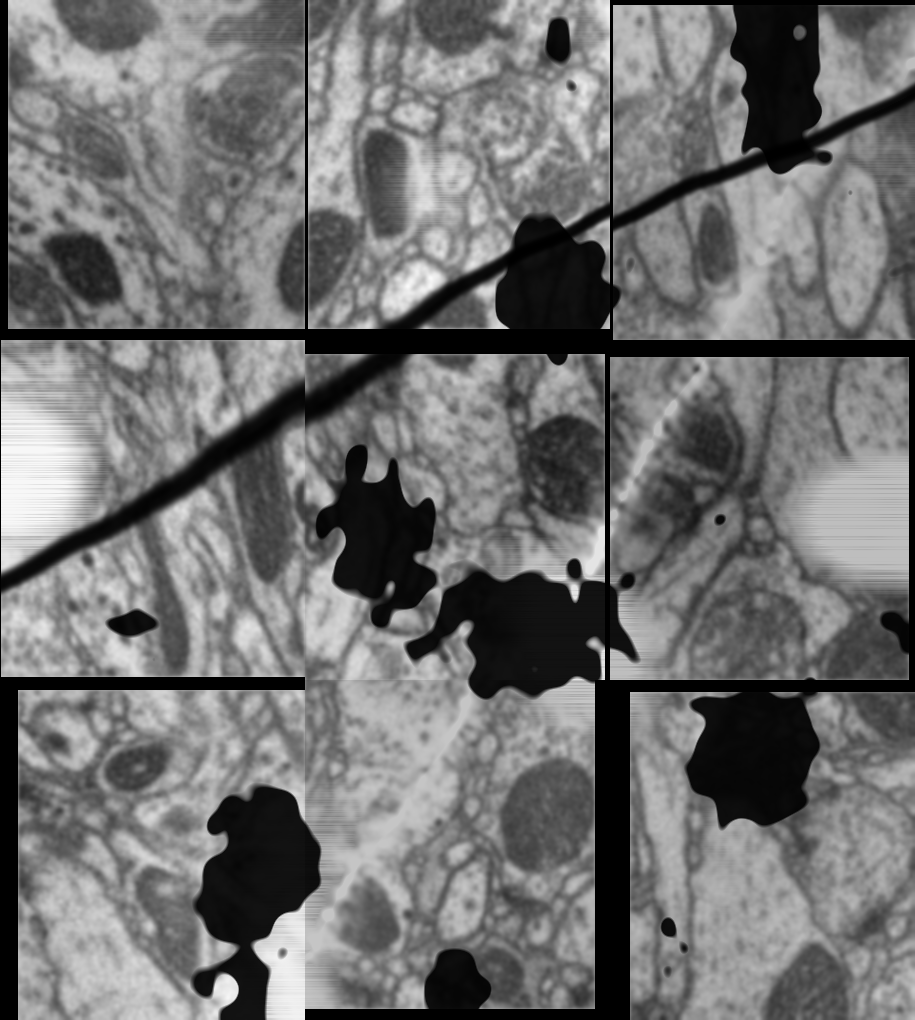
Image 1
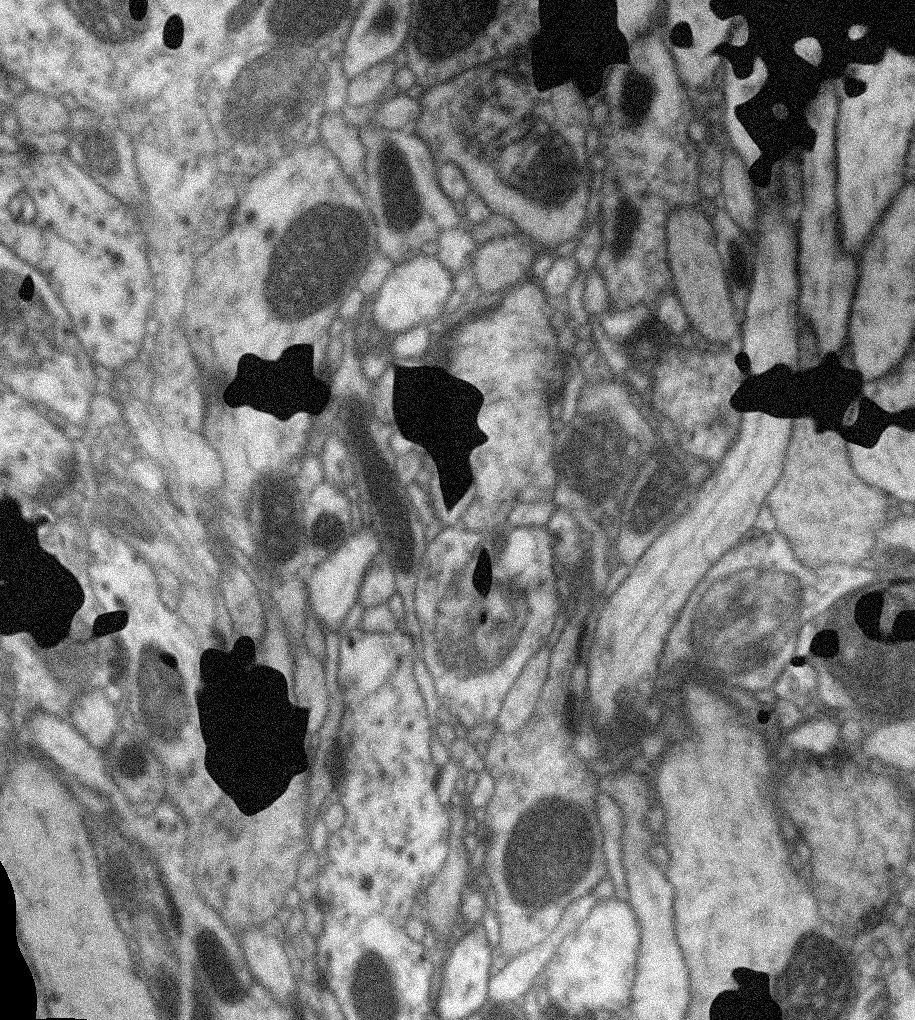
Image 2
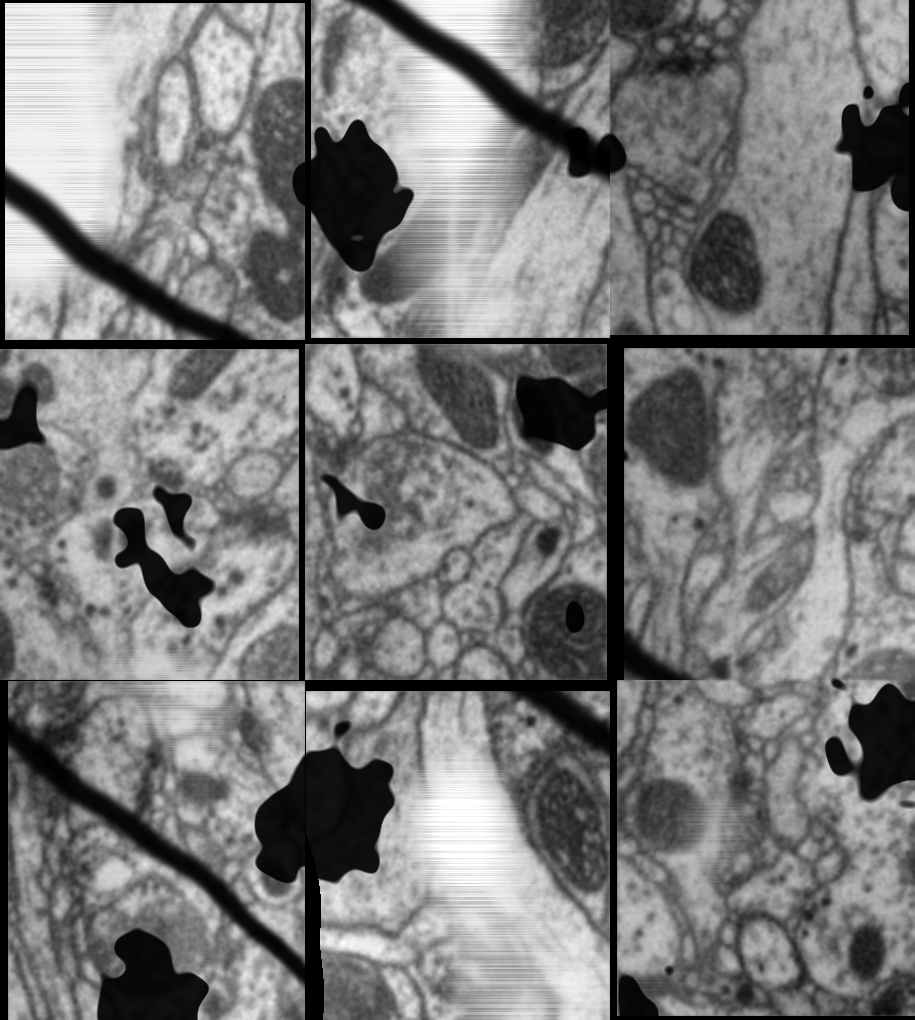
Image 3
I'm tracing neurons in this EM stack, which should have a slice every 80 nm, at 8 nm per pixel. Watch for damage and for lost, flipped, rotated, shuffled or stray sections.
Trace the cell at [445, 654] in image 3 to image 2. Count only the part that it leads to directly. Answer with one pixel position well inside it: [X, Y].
[456, 248]

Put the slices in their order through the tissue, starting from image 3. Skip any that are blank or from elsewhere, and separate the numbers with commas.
3, 2, 1

